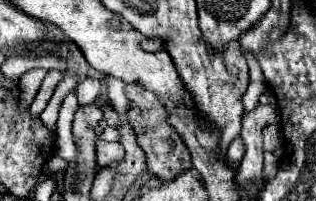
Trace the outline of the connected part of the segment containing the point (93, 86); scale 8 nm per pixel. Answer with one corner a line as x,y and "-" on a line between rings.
87,77
85,84
78,84
76,87
76,96
79,105
88,105
98,97
101,84
98,80

